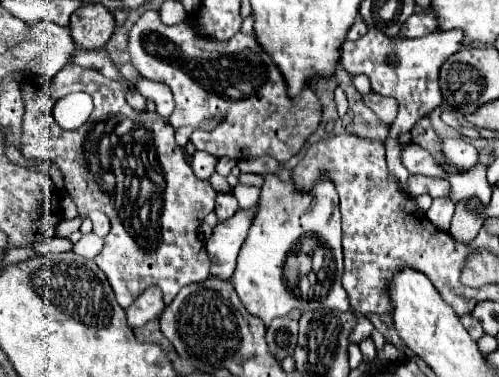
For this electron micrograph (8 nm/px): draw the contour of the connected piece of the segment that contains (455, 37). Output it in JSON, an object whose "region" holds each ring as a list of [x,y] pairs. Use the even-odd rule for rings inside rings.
{"region":[[[369,29],[367,35],[363,35],[361,39],[343,43],[341,67],[351,75],[367,75],[369,81],[371,81],[371,91],[373,93],[393,97],[399,103],[399,113],[397,113],[395,121],[391,123],[385,147],[387,147],[389,169],[399,179],[403,191],[408,196],[410,196],[407,189],[409,171],[401,163],[401,149],[403,147],[399,145],[397,137],[401,133],[411,131],[413,125],[421,117],[427,117],[433,109],[443,105],[443,95],[439,91],[439,69],[463,45],[465,45],[465,33],[455,31],[455,29],[453,31],[441,31],[439,29],[439,31],[429,33],[425,37],[419,37],[419,39],[389,39],[383,33],[379,33],[377,29]],[[389,55],[395,55],[399,61],[395,65],[385,63],[385,57],[389,57]]]}

